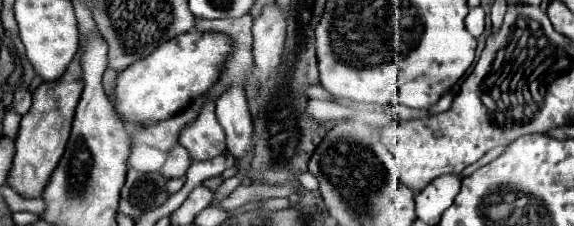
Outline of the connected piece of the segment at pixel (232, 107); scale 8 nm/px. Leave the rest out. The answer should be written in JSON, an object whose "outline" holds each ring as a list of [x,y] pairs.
{"outline":[[[234,86],[216,100],[216,116],[226,132],[228,150],[232,152],[232,156],[234,158],[248,156],[252,148],[254,126],[242,88]]]}

